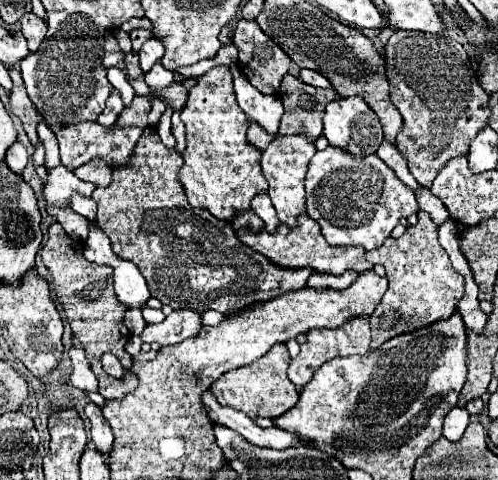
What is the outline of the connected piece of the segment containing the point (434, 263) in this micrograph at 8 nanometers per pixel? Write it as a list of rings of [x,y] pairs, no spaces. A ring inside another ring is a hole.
[[[420,211],[418,223],[408,227],[400,239],[388,237],[382,249],[374,249],[374,253],[366,253],[370,263],[380,263],[386,269],[388,291],[382,301],[376,305],[376,311],[370,315],[372,327],[372,349],[378,349],[384,341],[420,329],[422,325],[430,325],[438,319],[450,317],[456,309],[458,301],[464,295],[464,279],[454,271],[446,251],[438,243],[436,225],[430,221],[430,215]]]

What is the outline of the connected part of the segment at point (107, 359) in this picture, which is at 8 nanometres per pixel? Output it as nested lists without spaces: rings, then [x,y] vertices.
[[[104,353],[104,355],[102,355],[102,365],[104,365],[104,371],[110,373],[112,377],[122,377],[122,373],[124,373],[120,361],[118,361],[116,355],[112,355],[112,353]]]

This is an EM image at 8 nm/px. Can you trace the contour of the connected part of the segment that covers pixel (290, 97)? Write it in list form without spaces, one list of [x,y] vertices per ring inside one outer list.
[[[288,73],[280,83],[278,95],[284,103],[284,115],[278,133],[306,133],[314,141],[322,133],[324,107],[336,97],[334,89],[318,89],[306,85]]]

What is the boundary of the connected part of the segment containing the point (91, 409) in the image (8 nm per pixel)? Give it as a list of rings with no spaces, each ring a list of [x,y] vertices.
[[[88,403],[86,409],[84,409],[86,417],[90,419],[90,431],[92,431],[92,441],[96,445],[96,449],[102,453],[102,455],[110,455],[110,449],[112,449],[112,443],[114,443],[114,437],[112,437],[112,431],[110,431],[110,425],[106,425],[106,419],[100,411],[98,405],[94,403]]]

